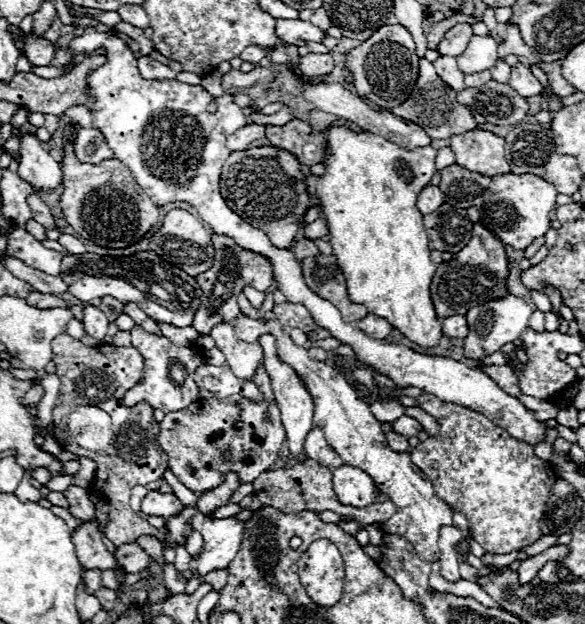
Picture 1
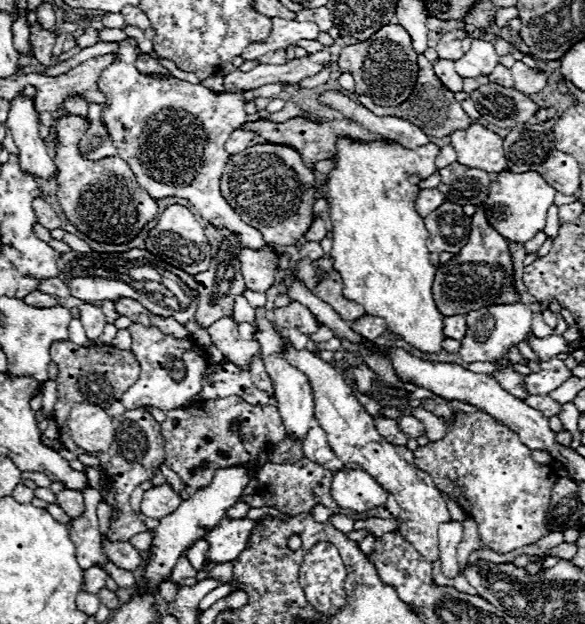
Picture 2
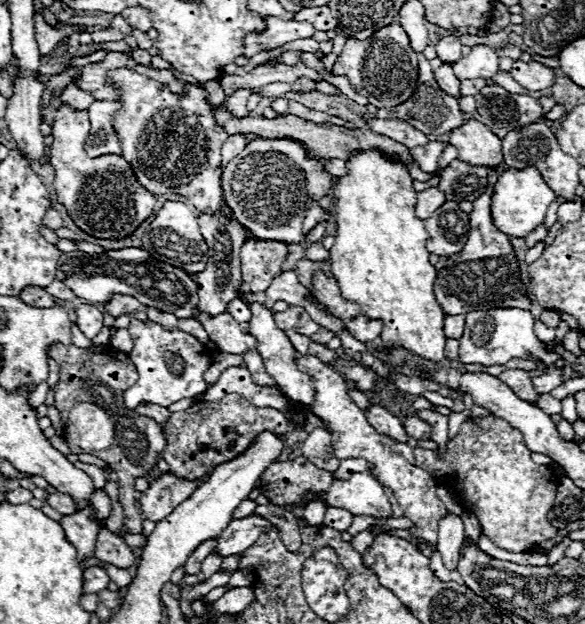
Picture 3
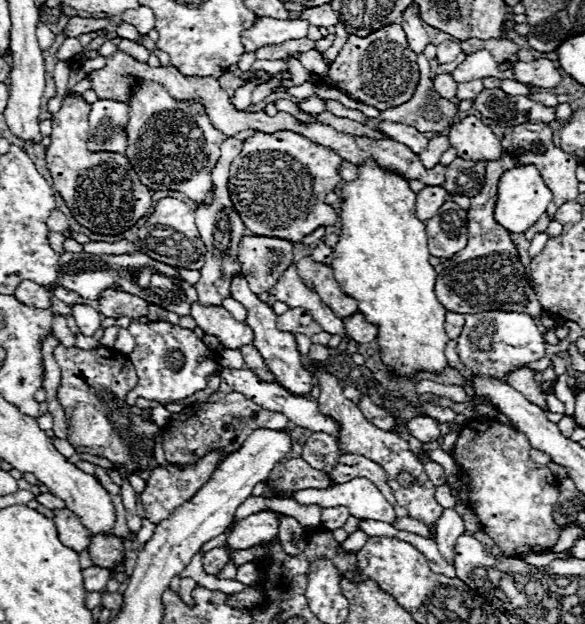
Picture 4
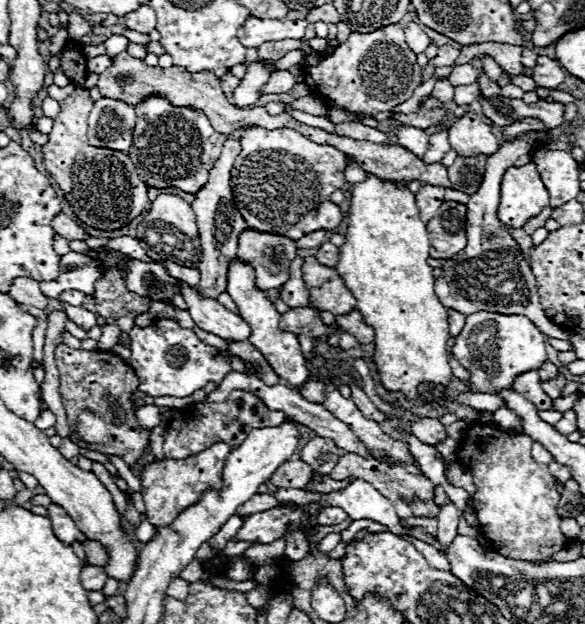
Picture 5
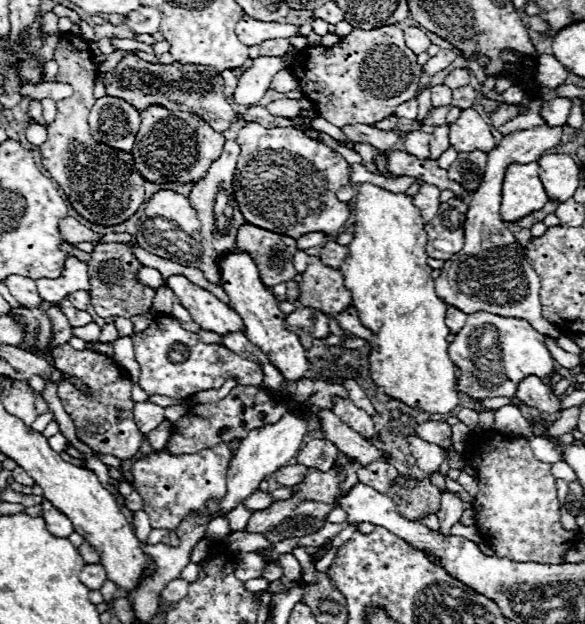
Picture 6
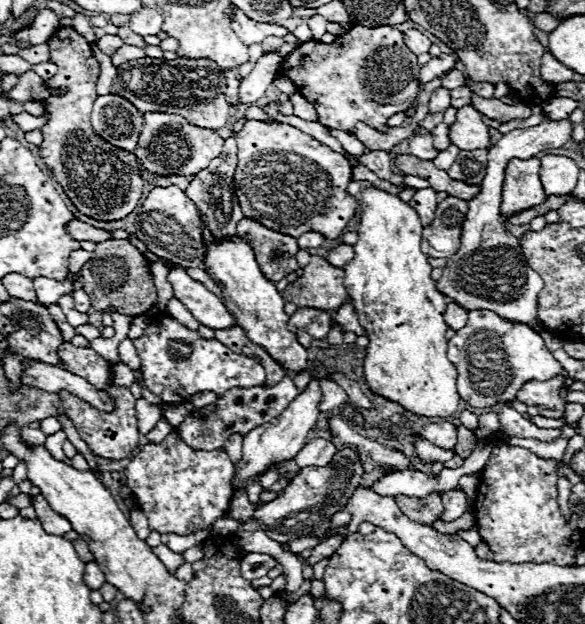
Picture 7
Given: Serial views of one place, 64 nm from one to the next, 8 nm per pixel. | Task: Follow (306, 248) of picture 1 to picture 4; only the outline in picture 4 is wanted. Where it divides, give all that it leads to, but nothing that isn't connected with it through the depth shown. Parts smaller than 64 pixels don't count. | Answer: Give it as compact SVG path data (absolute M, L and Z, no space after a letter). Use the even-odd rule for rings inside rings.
M320 242L314 250L312 250L312 254L310 254L316 262L320 262L320 264L332 264L332 248L328 248L324 242Z

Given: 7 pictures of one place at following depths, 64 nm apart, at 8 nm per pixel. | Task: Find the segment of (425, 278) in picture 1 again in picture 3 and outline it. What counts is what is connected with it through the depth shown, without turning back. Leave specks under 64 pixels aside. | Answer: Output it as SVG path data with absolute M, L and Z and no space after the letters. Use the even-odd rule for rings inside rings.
M432 140L432 142L428 142L426 146L412 148L412 150L410 150L410 156L416 160L416 164L418 164L422 170L426 170L428 174L432 174L432 172L438 170L438 156L442 154L444 146L446 146L446 144ZM380 150L356 152L350 160L346 160L346 174L334 180L334 220L336 220L336 242L330 250L332 272L340 282L342 296L346 300L354 300L360 304L362 314L370 320L382 320L382 340L386 346L402 344L422 358L430 358L440 362L444 358L444 312L434 298L434 278L436 268L430 264L426 250L428 232L424 222L416 218L415 205L417 192L412 186L414 178L410 176L410 168L400 160L392 160L384 156Z

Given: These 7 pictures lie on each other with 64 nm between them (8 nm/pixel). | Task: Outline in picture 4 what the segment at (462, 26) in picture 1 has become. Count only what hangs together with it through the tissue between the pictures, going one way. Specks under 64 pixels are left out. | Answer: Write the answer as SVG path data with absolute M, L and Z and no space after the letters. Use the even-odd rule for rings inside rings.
M444 40L442 44L438 44L438 54L436 54L436 60L440 64L448 64L452 60L458 58L458 54L462 52L460 44L456 40Z

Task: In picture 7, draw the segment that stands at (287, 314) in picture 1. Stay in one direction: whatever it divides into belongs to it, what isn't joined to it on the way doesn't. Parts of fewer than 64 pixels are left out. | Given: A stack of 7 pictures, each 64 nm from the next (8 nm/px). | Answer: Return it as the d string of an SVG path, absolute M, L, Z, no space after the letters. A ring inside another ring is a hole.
M298 308L298 310L290 316L288 326L290 326L290 328L306 330L312 338L322 340L322 338L326 338L326 334L330 332L330 322L332 322L332 314L330 314L330 312L316 310L316 308Z

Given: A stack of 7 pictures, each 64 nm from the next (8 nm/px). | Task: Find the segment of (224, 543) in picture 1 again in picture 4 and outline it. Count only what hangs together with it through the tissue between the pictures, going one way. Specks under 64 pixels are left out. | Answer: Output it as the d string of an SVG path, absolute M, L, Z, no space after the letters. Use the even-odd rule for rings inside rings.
M258 512L244 520L226 534L226 550L246 550L258 542L266 542L278 536L278 520L274 512Z

